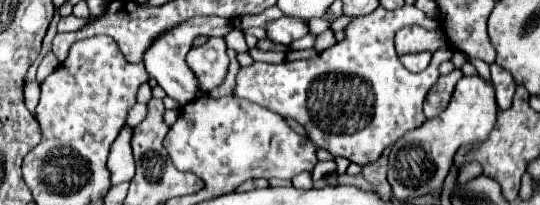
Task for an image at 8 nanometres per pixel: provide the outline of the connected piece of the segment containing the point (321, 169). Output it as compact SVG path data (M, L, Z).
M334 160L330 161L318 161L315 168L312 171L313 181L319 180L330 173L334 172L336 169L336 163Z

